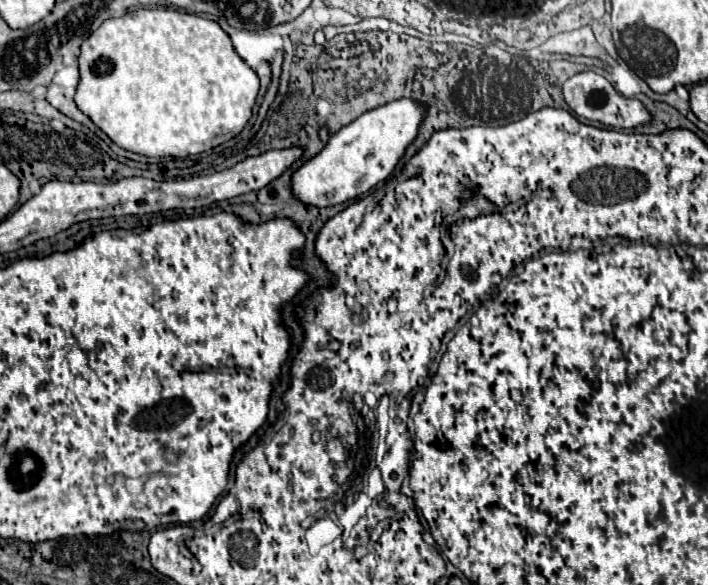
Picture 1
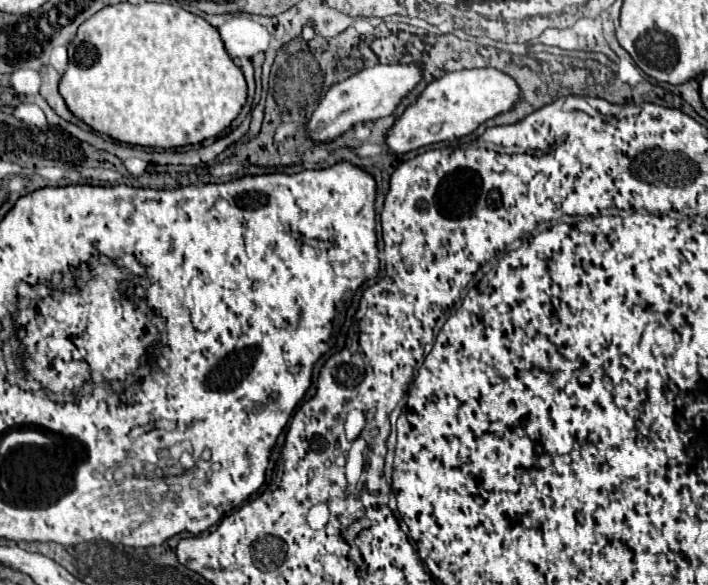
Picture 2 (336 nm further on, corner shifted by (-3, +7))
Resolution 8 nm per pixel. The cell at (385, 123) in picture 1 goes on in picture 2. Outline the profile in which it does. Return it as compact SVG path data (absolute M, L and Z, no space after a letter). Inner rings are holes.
M462 69L446 73L432 81L422 91L420 99L410 105L400 119L396 119L388 133L388 147L392 153L408 153L424 145L462 139L474 133L484 121L512 111L520 97L522 91L516 81L498 69Z

